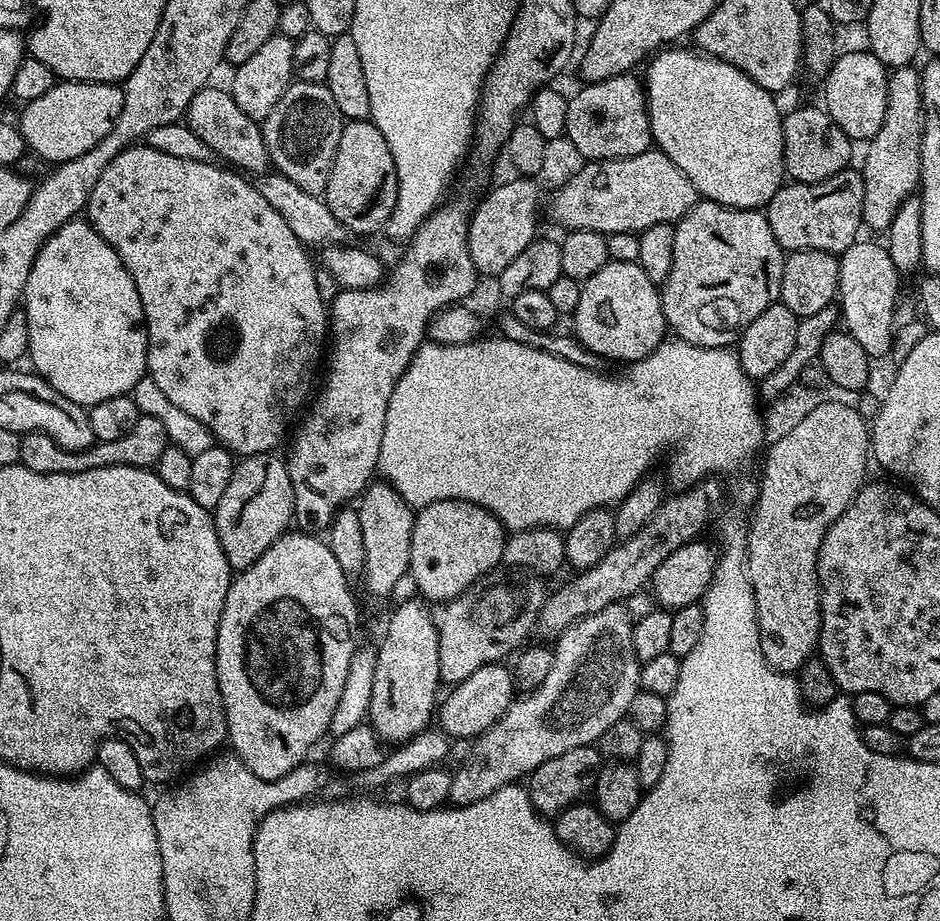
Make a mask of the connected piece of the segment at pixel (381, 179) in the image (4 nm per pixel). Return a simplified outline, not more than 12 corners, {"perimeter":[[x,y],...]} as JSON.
{"perimeter":[[371,119],[338,138],[326,199],[349,233],[385,227],[394,158]]}

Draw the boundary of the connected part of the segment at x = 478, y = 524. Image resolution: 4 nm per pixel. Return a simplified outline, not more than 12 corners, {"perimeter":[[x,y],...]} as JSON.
{"perimeter":[[482,505],[419,509],[410,580],[425,601],[462,595],[504,558]]}

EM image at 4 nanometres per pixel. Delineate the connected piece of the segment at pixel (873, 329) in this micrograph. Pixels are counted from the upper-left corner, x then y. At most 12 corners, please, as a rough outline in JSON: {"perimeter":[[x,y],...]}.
{"perimeter":[[883,243],[839,255],[840,318],[869,359],[892,351],[900,273]]}

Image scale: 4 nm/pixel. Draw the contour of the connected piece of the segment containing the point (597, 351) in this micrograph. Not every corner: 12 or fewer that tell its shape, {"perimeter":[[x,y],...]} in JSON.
{"perimeter":[[609,262],[570,317],[582,346],[635,362],[666,339],[660,288]]}

